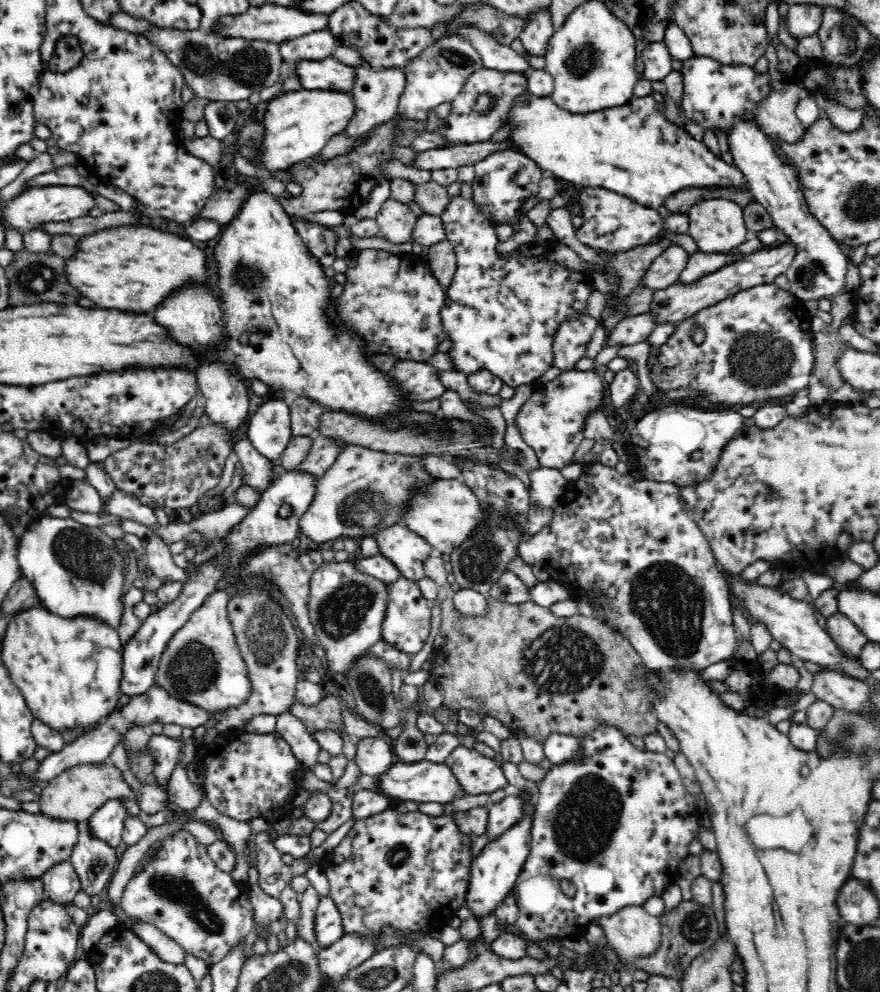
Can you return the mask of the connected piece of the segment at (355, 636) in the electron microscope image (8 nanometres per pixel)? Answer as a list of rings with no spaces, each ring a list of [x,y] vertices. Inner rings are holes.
[[[352,559],[323,563],[313,572],[308,613],[313,624],[317,646],[323,649],[329,673],[345,673],[354,659],[366,653],[381,640],[386,584],[366,576],[353,567]]]

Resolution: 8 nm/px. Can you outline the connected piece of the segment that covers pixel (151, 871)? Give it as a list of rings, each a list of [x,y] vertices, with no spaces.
[[[180,828],[159,842],[160,847],[152,855],[146,852],[138,860],[135,871],[122,891],[120,906],[131,918],[156,926],[180,944],[186,953],[205,960],[210,968],[221,962],[232,947],[244,942],[244,938],[253,929],[252,905],[245,894],[245,887],[234,884],[229,873],[216,866],[207,846],[196,840],[188,830]]]

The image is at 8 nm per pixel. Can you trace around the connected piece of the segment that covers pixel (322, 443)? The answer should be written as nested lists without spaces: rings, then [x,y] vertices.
[[[313,435],[313,446],[311,452],[306,456],[306,460],[304,462],[300,462],[298,466],[294,467],[292,473],[296,473],[300,475],[312,475],[314,479],[320,479],[330,467],[334,465],[334,462],[337,460],[340,450],[335,447],[335,441],[340,440],[332,440],[331,438],[325,438],[325,436],[321,435]]]

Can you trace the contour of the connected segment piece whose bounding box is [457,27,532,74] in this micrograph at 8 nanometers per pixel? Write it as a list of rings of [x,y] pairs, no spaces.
[[[457,27],[464,39],[479,53],[484,67],[488,69],[509,72],[510,74],[528,74],[532,66],[526,57],[517,54],[511,47],[502,47],[494,37],[486,35],[472,27]]]

